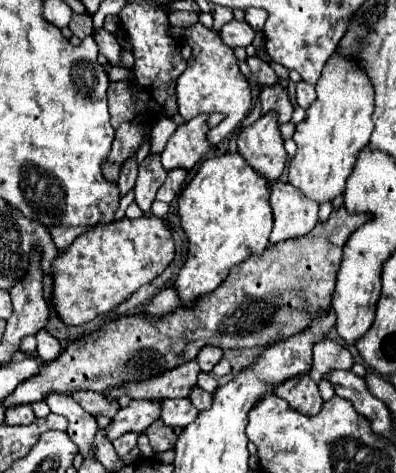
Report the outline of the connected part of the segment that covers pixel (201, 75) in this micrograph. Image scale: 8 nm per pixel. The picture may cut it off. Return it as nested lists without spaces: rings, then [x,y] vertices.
[[[201,22],[191,24],[185,28],[185,42],[191,46],[193,56],[185,68],[185,72],[177,78],[177,104],[179,104],[179,114],[183,120],[191,120],[199,114],[211,114],[211,112],[221,112],[223,120],[217,124],[213,130],[209,130],[207,140],[211,146],[223,142],[235,128],[241,126],[245,120],[249,108],[251,108],[251,88],[247,78],[241,74],[237,66],[237,58],[233,50],[223,44],[217,32],[207,30]]]

